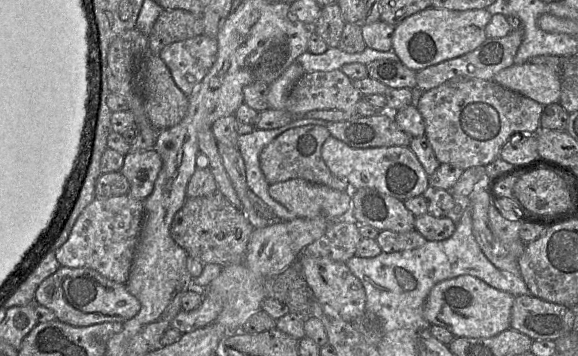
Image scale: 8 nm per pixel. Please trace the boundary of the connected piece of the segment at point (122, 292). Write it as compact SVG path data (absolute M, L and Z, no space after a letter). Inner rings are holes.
M60 267L37 288L34 303L54 312L56 319L76 327L104 322L124 323L140 311L141 304L125 284L111 281L90 268Z

